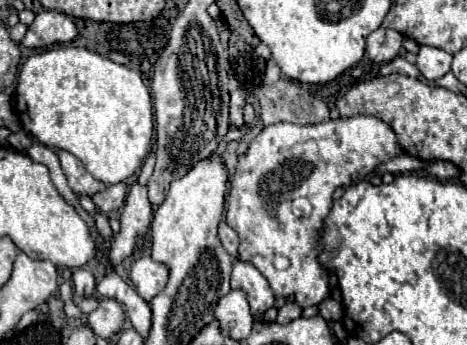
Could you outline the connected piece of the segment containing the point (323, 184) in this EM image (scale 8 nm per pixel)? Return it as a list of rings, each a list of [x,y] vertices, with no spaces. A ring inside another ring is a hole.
[[[360,115],[352,119],[330,119],[318,125],[294,125],[276,123],[262,129],[262,133],[250,143],[248,153],[238,157],[234,181],[226,205],[226,223],[240,237],[240,261],[250,261],[270,283],[276,297],[296,295],[296,303],[304,309],[310,305],[320,305],[326,295],[330,297],[328,273],[320,265],[320,239],[324,233],[324,219],[332,209],[332,195],[336,187],[348,187],[364,179],[376,165],[402,155],[392,129],[372,115]],[[294,199],[308,199],[312,213],[308,217],[296,217],[292,213]]]

